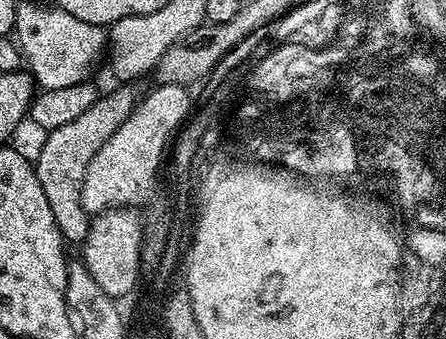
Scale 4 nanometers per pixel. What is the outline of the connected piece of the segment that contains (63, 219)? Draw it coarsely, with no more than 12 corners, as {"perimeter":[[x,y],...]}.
{"perimeter":[[133,85],[44,136],[39,185],[61,238],[84,243],[91,157],[131,117]]}

